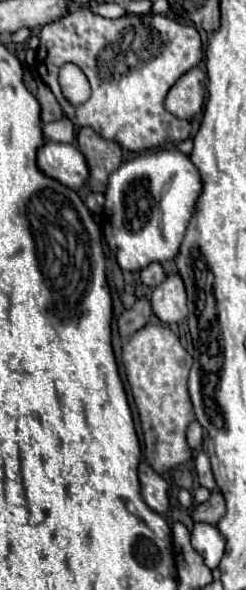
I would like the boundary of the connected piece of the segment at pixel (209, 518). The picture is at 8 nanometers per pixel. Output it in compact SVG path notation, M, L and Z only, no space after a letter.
M212 491L210 499L206 503L194 505L194 509L192 509L192 521L194 523L210 523L210 525L216 525L222 519L224 511L226 511L224 497L218 491Z

